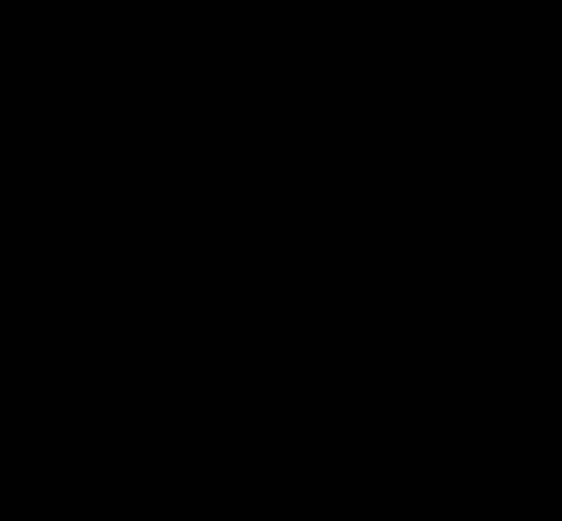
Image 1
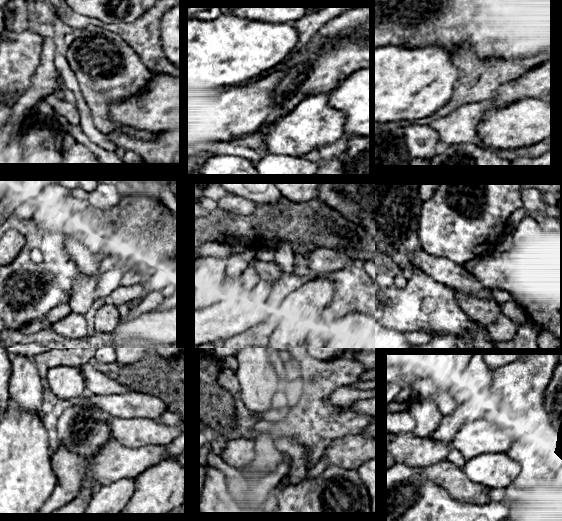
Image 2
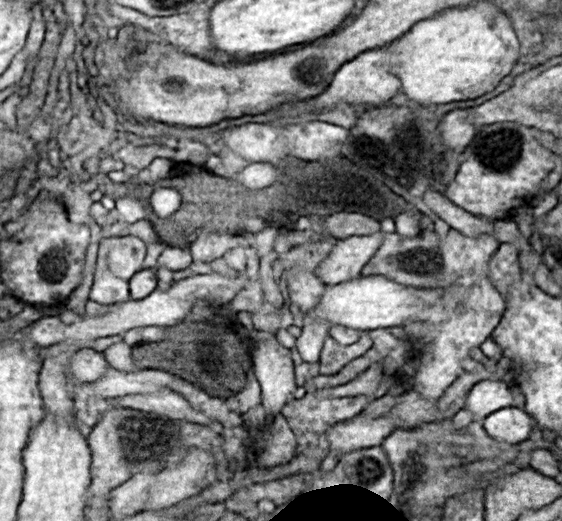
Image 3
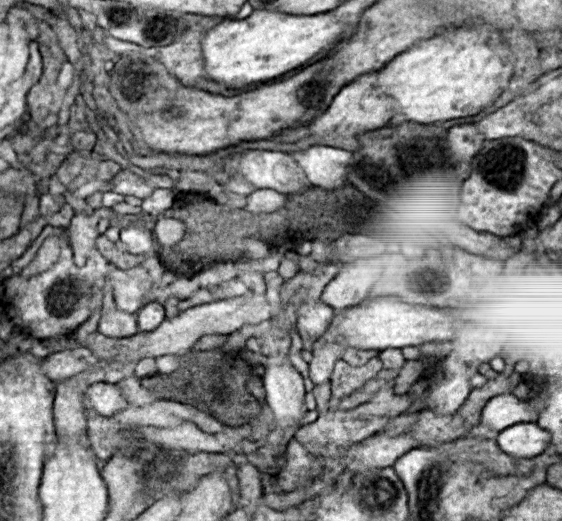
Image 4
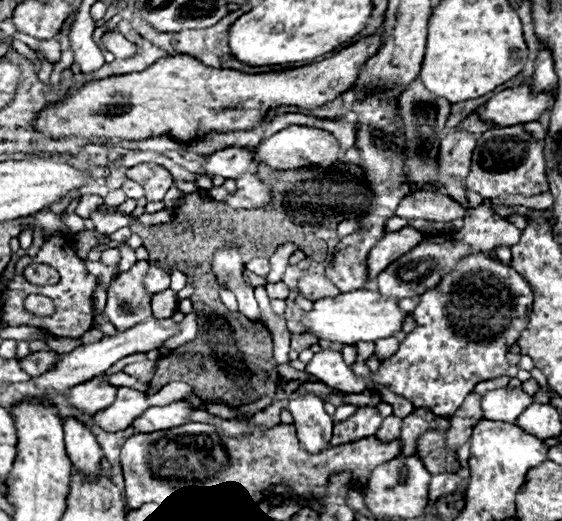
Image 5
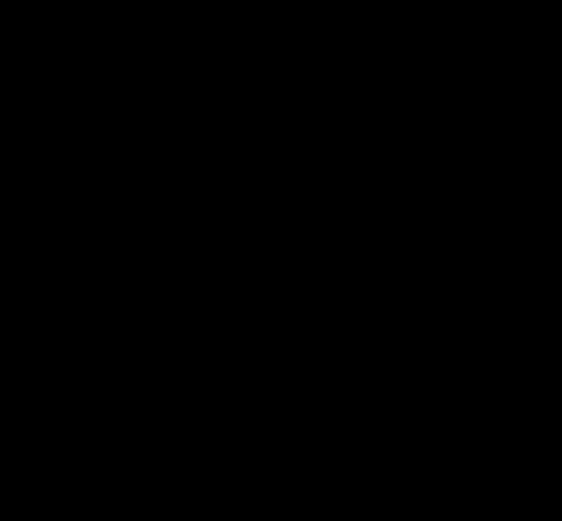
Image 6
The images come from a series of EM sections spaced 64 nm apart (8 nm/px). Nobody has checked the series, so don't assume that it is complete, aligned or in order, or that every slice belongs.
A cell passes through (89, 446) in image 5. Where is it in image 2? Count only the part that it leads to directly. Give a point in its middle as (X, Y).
(26, 388)

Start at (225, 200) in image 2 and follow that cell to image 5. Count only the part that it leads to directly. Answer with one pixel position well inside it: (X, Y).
(253, 193)

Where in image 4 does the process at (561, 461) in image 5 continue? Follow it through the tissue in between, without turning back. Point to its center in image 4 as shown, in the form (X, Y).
(560, 478)

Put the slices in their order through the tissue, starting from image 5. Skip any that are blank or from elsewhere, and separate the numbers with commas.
5, 3, 4, 2

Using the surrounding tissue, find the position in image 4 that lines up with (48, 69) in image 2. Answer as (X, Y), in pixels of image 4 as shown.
(88, 97)

